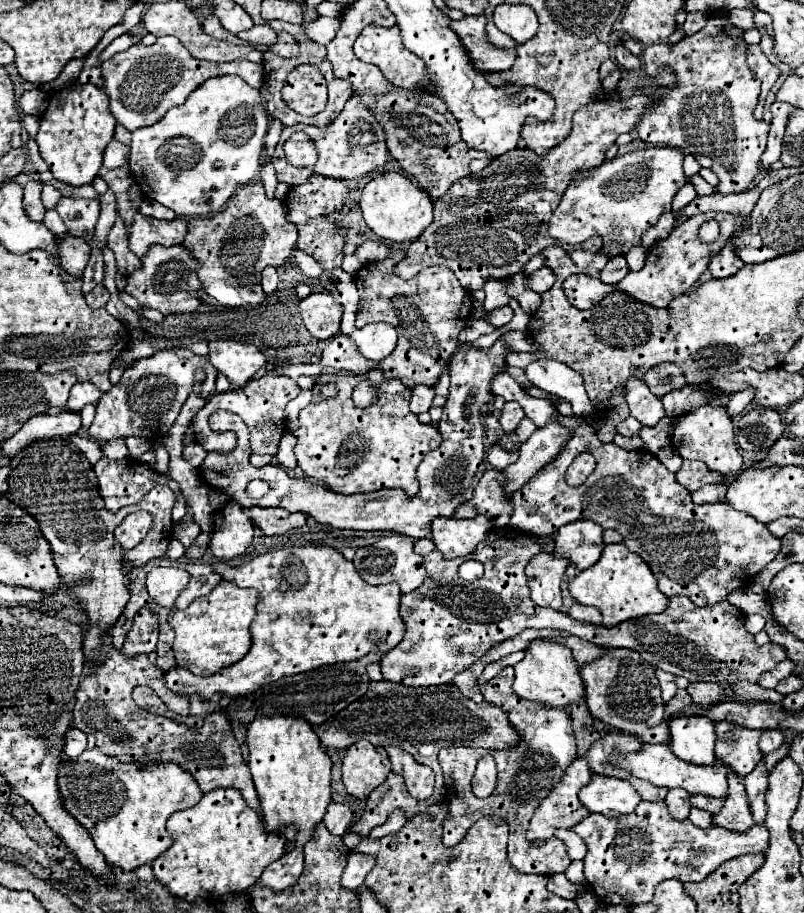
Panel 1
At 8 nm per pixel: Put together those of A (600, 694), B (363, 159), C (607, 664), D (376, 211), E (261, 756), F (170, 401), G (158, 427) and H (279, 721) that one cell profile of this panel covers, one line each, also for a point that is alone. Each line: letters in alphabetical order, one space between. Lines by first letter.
A C
B
D
E H
F G

